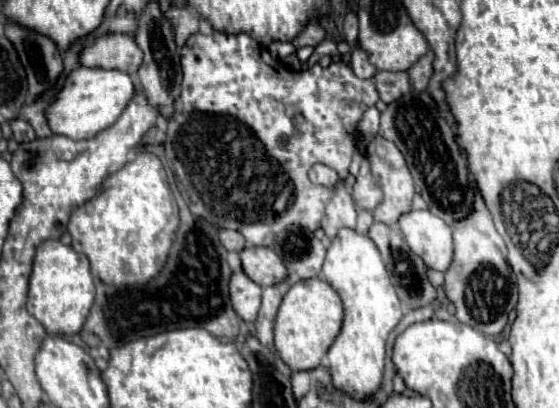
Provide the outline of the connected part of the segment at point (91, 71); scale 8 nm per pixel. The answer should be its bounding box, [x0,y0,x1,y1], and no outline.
[46,68,134,140]

